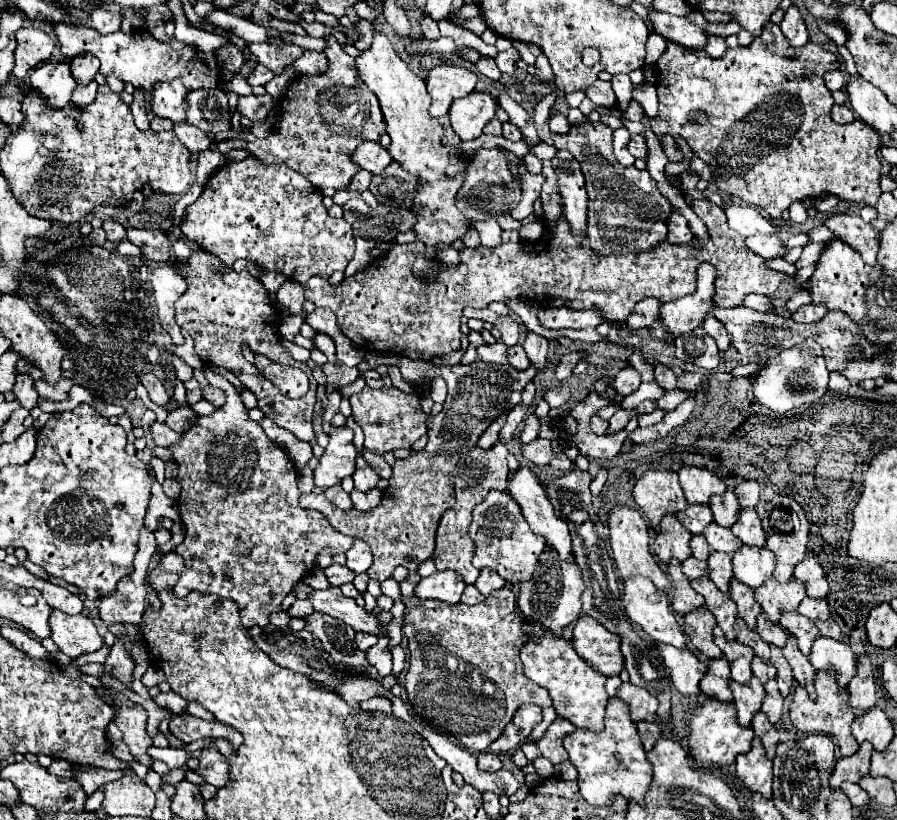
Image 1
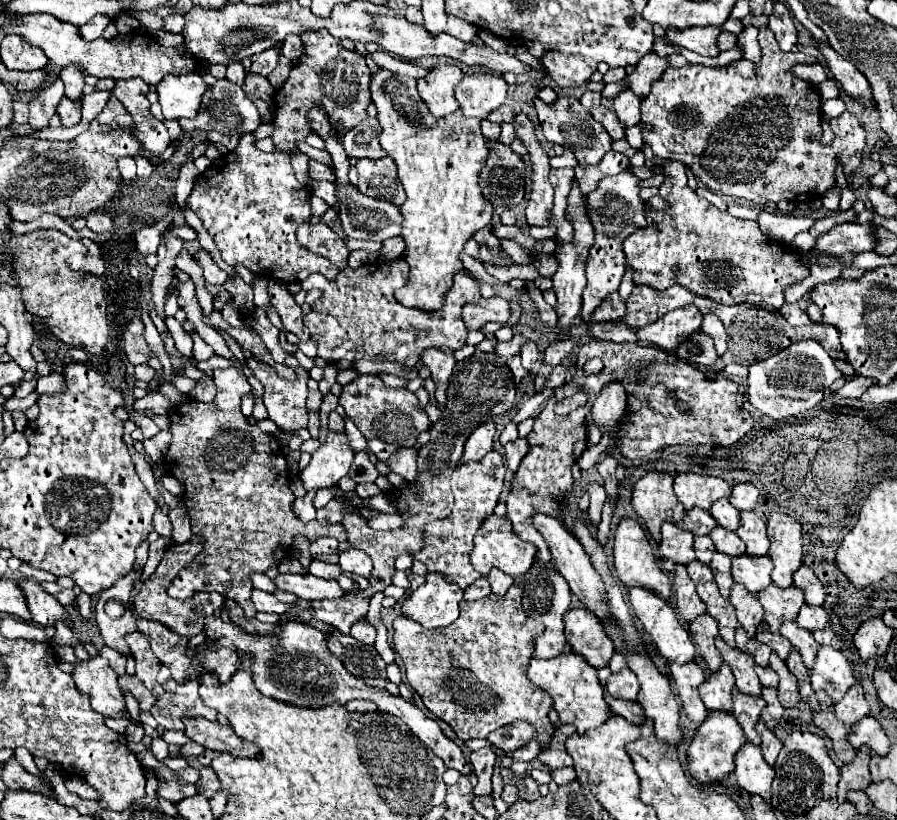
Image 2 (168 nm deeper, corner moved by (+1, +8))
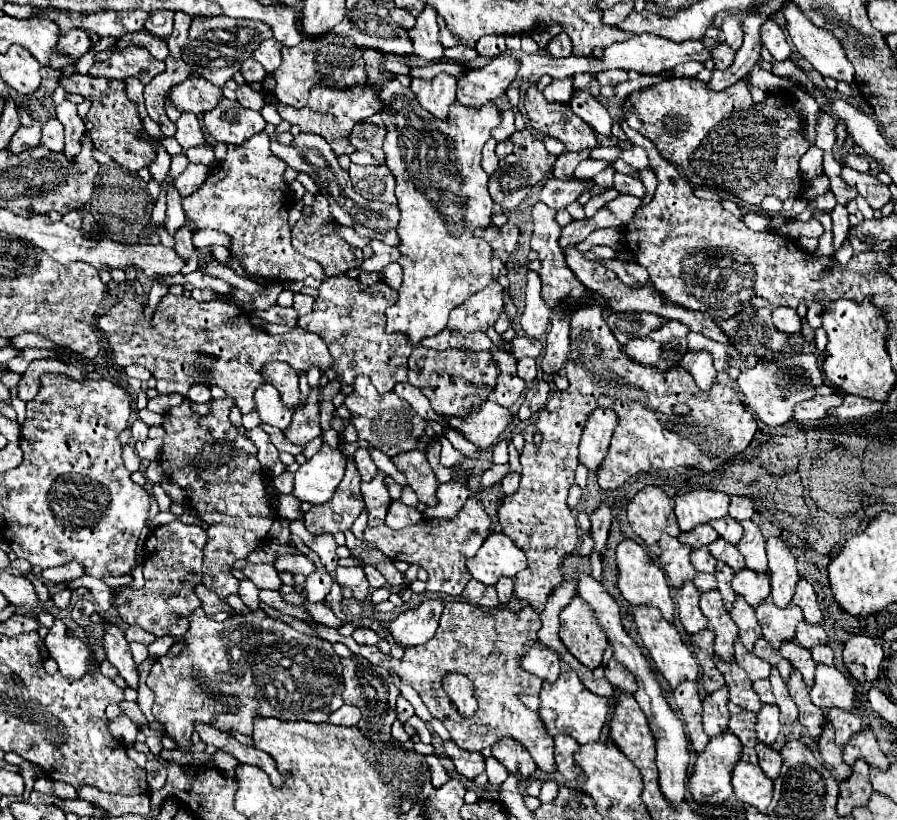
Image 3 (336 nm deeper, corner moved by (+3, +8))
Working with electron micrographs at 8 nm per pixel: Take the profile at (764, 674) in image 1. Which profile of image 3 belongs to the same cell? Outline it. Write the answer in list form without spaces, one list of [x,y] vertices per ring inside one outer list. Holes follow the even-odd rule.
[[[754,681],[754,691],[758,693],[760,701],[762,703],[774,703],[774,695],[772,695],[772,689],[770,689],[770,681]]]

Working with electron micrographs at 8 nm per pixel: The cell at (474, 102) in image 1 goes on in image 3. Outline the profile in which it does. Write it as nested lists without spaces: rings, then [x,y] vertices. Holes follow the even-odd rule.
[[[502,53],[494,57],[482,69],[468,71],[458,79],[458,101],[466,107],[480,107],[488,101],[496,101],[510,83],[516,79],[518,59],[512,53]]]

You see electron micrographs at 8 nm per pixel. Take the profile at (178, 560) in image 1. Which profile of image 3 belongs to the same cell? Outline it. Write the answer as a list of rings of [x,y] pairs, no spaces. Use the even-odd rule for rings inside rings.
[[[172,521],[168,525],[160,525],[160,527],[152,529],[146,543],[144,543],[144,567],[142,567],[142,571],[144,571],[146,585],[142,589],[136,589],[136,591],[130,589],[130,591],[118,593],[116,609],[118,609],[120,619],[128,625],[142,627],[156,637],[164,637],[164,635],[182,637],[182,633],[186,633],[186,629],[188,629],[188,617],[192,615],[194,609],[200,607],[200,601],[194,595],[194,585],[198,585],[202,579],[202,547],[206,545],[206,541],[207,532],[198,525],[184,525],[180,521]]]

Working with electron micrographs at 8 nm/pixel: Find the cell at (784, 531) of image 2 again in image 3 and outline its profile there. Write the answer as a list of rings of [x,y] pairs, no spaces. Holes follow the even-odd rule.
[[[776,537],[766,541],[768,551],[768,569],[770,569],[770,585],[772,585],[772,601],[778,607],[788,607],[794,595],[794,589],[800,581],[796,571],[796,557],[788,549],[788,545]]]

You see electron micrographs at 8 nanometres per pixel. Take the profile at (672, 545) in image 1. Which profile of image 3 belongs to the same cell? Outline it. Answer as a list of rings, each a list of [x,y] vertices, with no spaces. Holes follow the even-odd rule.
[[[660,537],[660,565],[666,571],[670,583],[674,587],[682,587],[686,581],[692,581],[696,575],[696,569],[690,563],[690,545],[680,543],[674,537]]]

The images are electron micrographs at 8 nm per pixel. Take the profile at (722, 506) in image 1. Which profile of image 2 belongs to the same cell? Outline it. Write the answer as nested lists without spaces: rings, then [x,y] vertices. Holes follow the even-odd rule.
[[[720,499],[710,507],[710,515],[718,521],[720,527],[736,531],[738,523],[740,523],[740,511],[728,501],[728,499]]]

